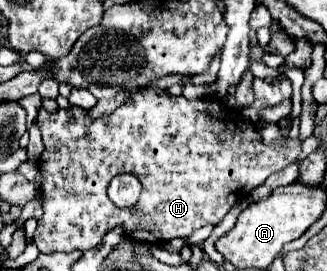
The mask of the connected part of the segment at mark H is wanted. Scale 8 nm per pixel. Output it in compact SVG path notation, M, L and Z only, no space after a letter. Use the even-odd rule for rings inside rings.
M160 88L138 90L112 114L96 120L88 118L88 112L78 106L58 108L52 114L38 108L36 120L44 140L44 152L38 162L42 174L40 190L44 196L44 214L38 220L34 242L44 254L90 250L116 226L122 226L130 240L144 244L164 244L174 238L190 236L206 224L218 224L240 198L264 184L264 180L276 170L296 162L302 152L300 140L288 140L278 148L266 146L252 122L242 116L234 118L232 110L216 98L188 100L184 96L170 96ZM124 172L138 176L142 182L140 200L130 208L118 208L106 194L110 180Z

